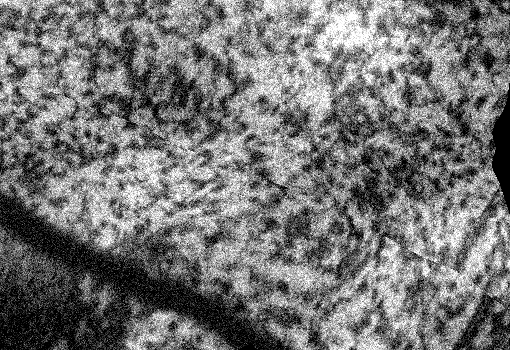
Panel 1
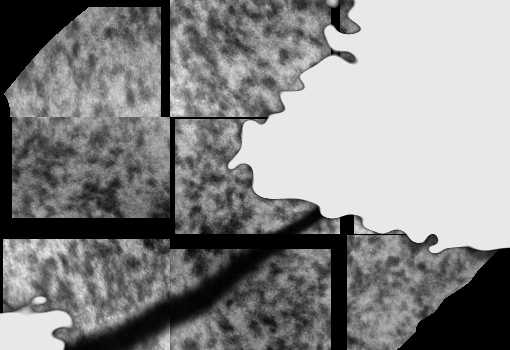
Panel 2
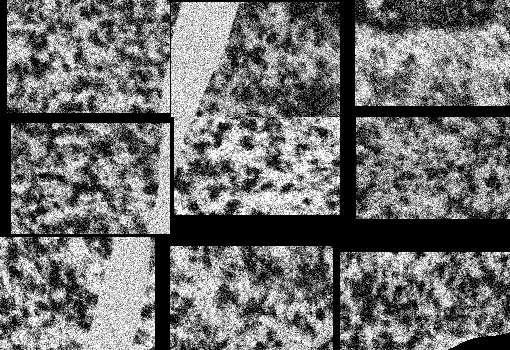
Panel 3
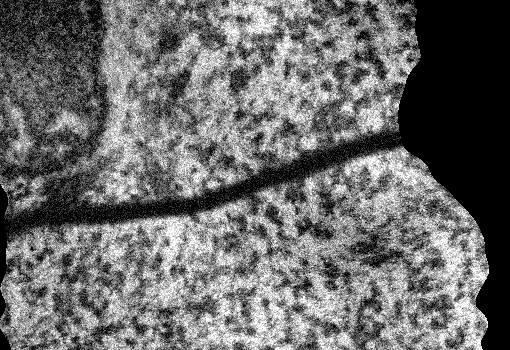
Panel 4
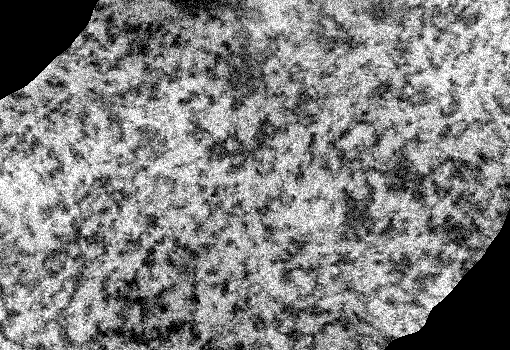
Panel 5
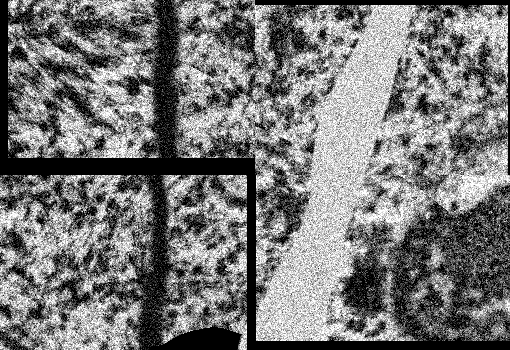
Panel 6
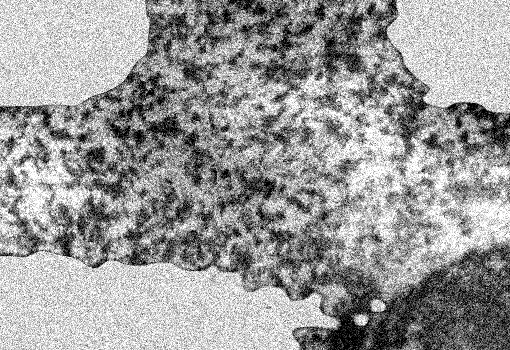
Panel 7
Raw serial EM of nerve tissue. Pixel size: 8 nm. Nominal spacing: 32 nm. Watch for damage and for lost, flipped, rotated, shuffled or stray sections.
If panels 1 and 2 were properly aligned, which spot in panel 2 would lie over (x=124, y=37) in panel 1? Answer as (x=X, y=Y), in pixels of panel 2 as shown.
(x=196, y=33)

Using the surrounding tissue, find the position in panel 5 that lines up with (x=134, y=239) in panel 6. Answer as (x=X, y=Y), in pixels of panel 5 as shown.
(x=137, y=209)

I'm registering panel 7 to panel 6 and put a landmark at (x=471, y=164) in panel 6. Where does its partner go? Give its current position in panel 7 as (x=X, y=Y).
(x=460, y=209)

